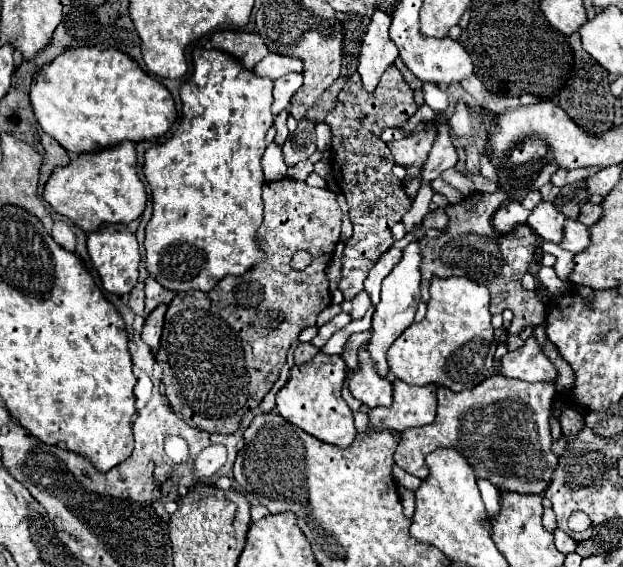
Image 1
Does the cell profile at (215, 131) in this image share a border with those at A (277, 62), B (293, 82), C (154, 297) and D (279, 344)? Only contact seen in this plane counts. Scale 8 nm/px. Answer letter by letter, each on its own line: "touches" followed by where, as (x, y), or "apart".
A: touches (262, 75)
B: touches (272, 99)
C: touches (161, 284)
D: touches (248, 268)

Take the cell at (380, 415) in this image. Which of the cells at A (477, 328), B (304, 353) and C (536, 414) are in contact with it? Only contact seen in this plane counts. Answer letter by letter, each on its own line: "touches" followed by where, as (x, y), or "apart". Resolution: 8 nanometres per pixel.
A: touches (414, 384)
B: apart
C: touches (434, 416)

